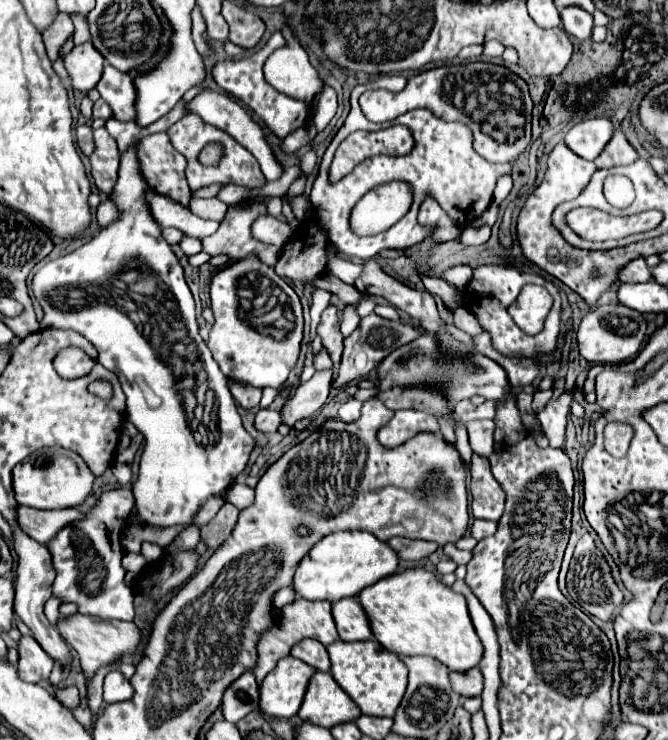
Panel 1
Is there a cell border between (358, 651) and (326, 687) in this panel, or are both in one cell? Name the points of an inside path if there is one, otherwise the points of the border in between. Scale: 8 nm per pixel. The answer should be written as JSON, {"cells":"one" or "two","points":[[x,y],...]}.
{"cells":"two","points":[[330,672],[337,681],[337,684],[341,686],[361,709],[362,715]]}

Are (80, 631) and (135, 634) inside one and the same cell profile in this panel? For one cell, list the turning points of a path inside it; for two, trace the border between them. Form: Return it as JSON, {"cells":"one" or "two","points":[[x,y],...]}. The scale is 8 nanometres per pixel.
{"cells":"one","points":[[96,636]]}

